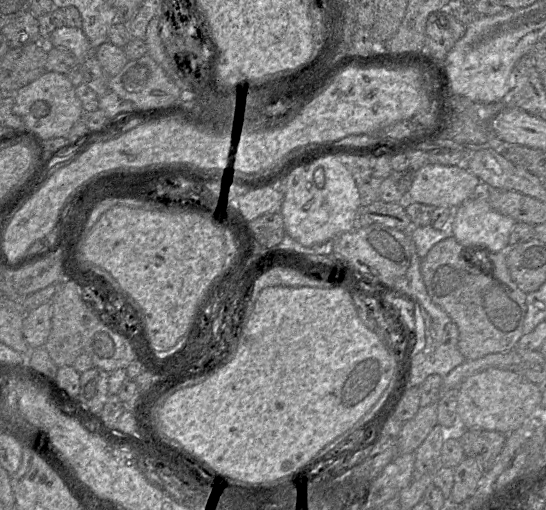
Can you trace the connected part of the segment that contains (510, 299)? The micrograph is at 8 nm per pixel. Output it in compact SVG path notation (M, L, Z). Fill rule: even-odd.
M450 235L436 243L420 263L422 279L431 300L457 325L458 349L466 360L515 349L523 336L527 312L527 294L511 279L506 254L482 250L485 248L466 249ZM469 253L491 258L495 262L474 264L468 259Z

